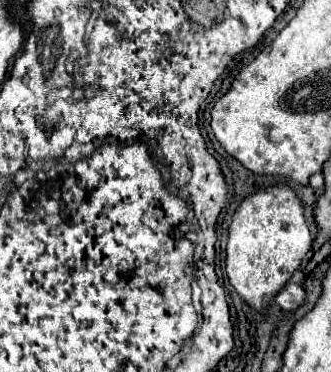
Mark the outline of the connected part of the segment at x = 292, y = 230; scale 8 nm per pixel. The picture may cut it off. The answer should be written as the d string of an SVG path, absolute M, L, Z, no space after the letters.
M287 183L259 189L239 203L229 223L227 277L253 309L265 309L267 299L275 297L299 269L311 243L297 193Z

